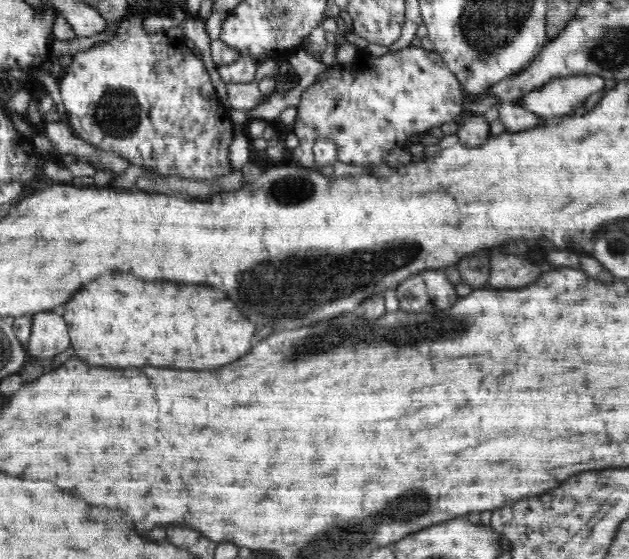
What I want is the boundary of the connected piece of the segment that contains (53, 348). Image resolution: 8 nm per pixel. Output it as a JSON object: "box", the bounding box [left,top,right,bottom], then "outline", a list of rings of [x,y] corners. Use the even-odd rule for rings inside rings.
{"box":[27,310,71,358],"outline":[[[60,310],[33,314],[27,352],[34,358],[54,358],[71,346],[66,321]]]}

